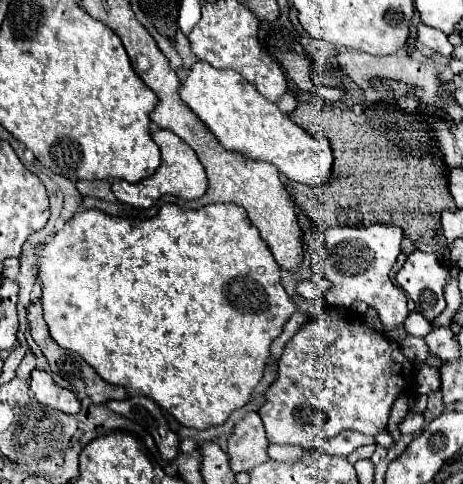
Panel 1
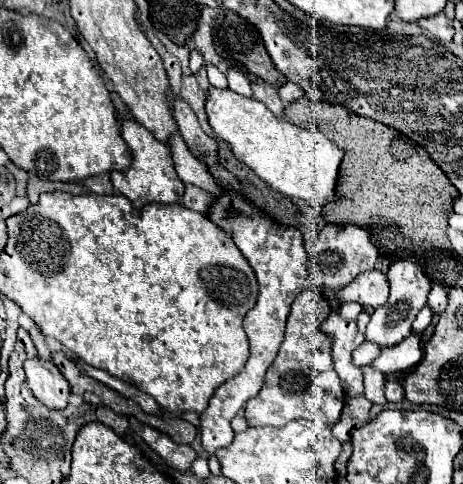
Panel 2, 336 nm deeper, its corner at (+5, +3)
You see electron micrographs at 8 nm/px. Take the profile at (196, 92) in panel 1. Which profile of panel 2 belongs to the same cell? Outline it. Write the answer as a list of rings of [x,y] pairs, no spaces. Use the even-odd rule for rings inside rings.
[[[209,88],[205,110],[213,132],[233,146],[237,160],[245,162],[261,180],[281,194],[301,198],[311,206],[323,206],[335,196],[337,170],[343,160],[341,150],[327,140],[323,132],[299,128],[287,120],[273,116],[255,98],[237,96],[229,88]],[[327,140],[327,146],[325,146]]]

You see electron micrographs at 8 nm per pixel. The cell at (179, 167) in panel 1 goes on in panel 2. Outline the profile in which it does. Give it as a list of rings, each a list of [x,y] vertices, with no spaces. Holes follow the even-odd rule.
[[[123,120],[121,134],[125,138],[125,142],[129,144],[129,148],[133,150],[133,164],[131,164],[131,168],[127,168],[123,172],[111,172],[111,182],[113,182],[115,190],[119,194],[127,196],[135,208],[145,208],[151,202],[159,202],[159,204],[181,202],[185,184],[179,180],[179,176],[175,172],[171,150],[165,144],[161,144],[137,120]]]

